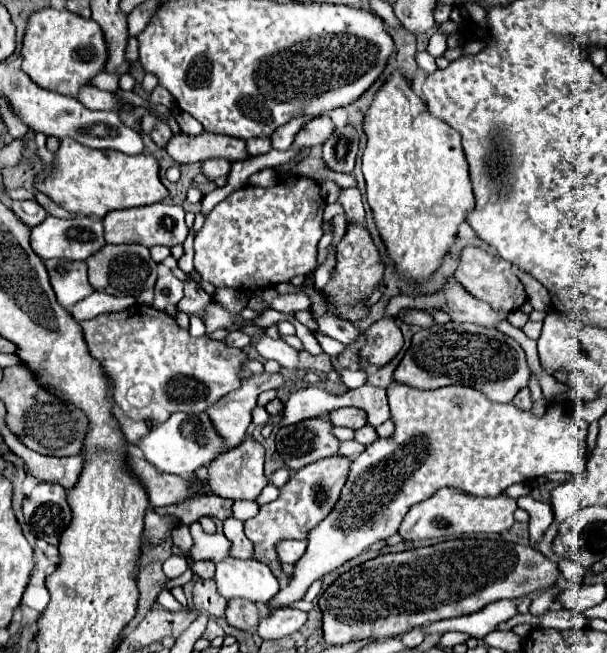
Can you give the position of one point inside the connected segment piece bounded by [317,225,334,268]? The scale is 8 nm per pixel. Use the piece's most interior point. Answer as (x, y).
(326, 239)

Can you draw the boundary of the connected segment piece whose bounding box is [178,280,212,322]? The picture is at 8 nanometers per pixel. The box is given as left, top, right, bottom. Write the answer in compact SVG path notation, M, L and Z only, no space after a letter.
M188 280L184 286L184 298L178 302L178 312L188 316L198 316L204 322L204 310L212 302L212 296L206 294L194 280Z

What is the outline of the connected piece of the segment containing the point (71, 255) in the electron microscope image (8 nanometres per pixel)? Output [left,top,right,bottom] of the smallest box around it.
[30,216,106,260]

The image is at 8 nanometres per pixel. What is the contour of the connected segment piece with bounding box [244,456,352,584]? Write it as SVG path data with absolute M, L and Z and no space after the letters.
M330 456L330 458L322 458L314 464L308 464L308 466L300 468L290 478L290 482L284 488L280 488L280 496L274 502L262 504L258 516L244 522L244 534L254 542L254 548L256 548L254 558L260 560L260 562L266 562L272 568L272 572L280 578L282 584L288 582L288 576L280 568L280 560L278 560L278 554L276 554L274 546L280 540L288 540L288 538L306 540L308 530L332 512L334 504L338 502L340 490L342 490L346 478L348 478L350 462L352 462L350 458Z

